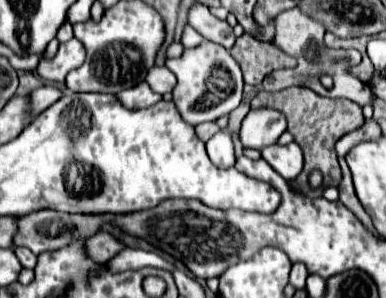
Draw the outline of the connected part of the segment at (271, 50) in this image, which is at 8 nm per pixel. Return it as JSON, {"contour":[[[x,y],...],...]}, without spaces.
{"contour":[[[243,33],[241,39],[237,39],[237,43],[231,49],[231,55],[239,63],[245,83],[263,81],[273,71],[287,69],[291,67],[291,63],[295,63],[295,59],[291,59],[277,45],[261,43],[247,33]]]}

